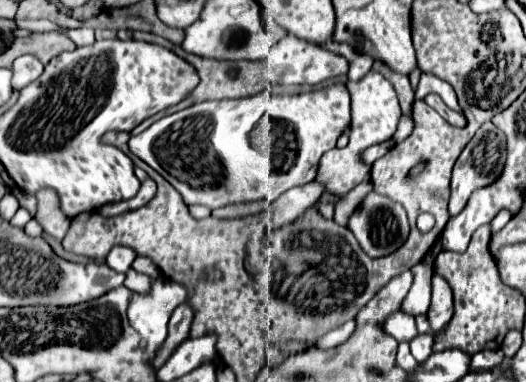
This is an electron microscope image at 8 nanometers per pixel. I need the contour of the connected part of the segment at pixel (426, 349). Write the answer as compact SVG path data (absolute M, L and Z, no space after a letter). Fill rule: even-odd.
M420 334L416 336L412 342L410 342L410 350L412 350L412 356L422 364L426 362L432 354L434 354L434 338L432 334Z

